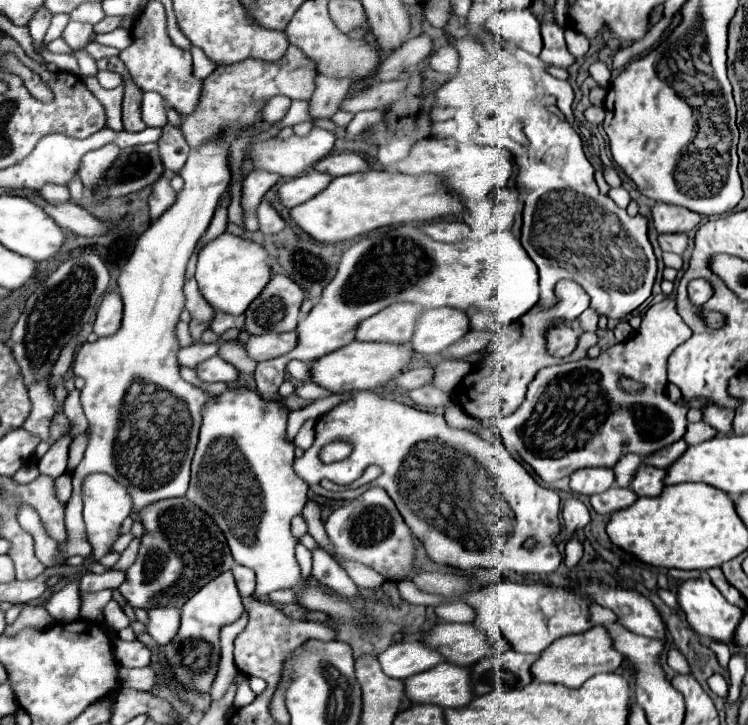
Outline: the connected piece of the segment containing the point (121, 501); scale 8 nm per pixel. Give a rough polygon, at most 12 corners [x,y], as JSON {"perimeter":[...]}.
{"perimeter":[[108,474],[86,476],[84,522],[100,562],[130,514],[126,488]]}

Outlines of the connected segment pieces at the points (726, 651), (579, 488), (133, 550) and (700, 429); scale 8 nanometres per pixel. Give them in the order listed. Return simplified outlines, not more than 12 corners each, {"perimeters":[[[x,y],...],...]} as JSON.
{"perimeters":[[[706,640],[708,648],[716,652],[720,666],[726,668],[730,660],[730,646]],[[580,468],[570,490],[602,494],[614,482],[612,468]],[[133,539],[114,568],[125,572],[135,562],[140,539]],[[704,422],[688,424],[684,440],[700,444],[712,440],[718,432]]]}

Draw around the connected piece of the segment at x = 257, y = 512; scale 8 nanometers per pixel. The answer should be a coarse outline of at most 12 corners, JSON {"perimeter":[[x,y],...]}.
{"perimeter":[[224,392],[202,414],[186,498],[216,520],[260,600],[374,626],[302,578],[308,502],[288,408]]}

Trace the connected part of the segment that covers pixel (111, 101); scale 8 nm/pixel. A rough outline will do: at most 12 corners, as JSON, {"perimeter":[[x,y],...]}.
{"perimeter":[[96,76],[84,78],[106,108],[106,126],[122,130],[124,86],[104,90]]}

